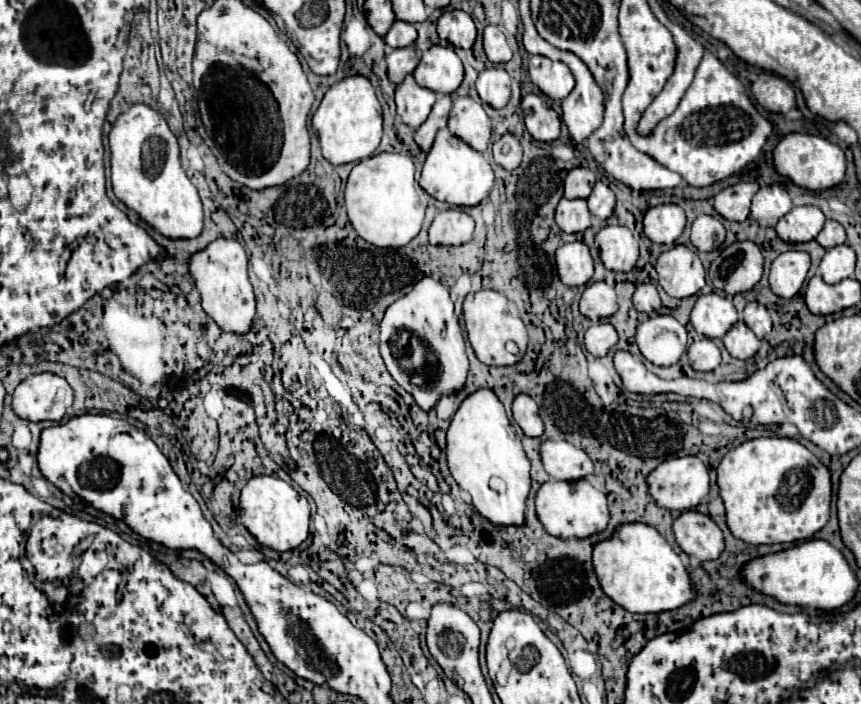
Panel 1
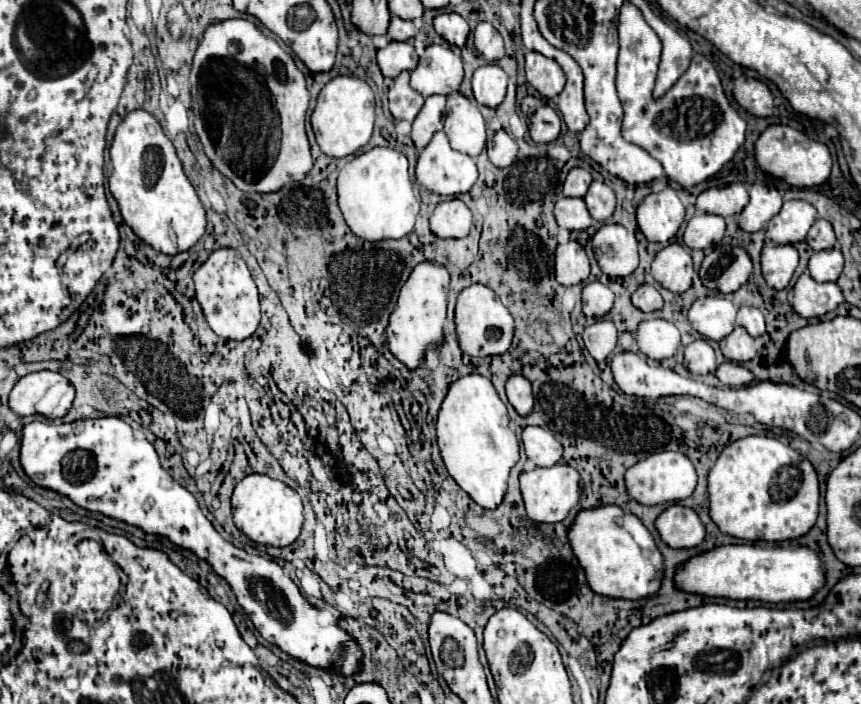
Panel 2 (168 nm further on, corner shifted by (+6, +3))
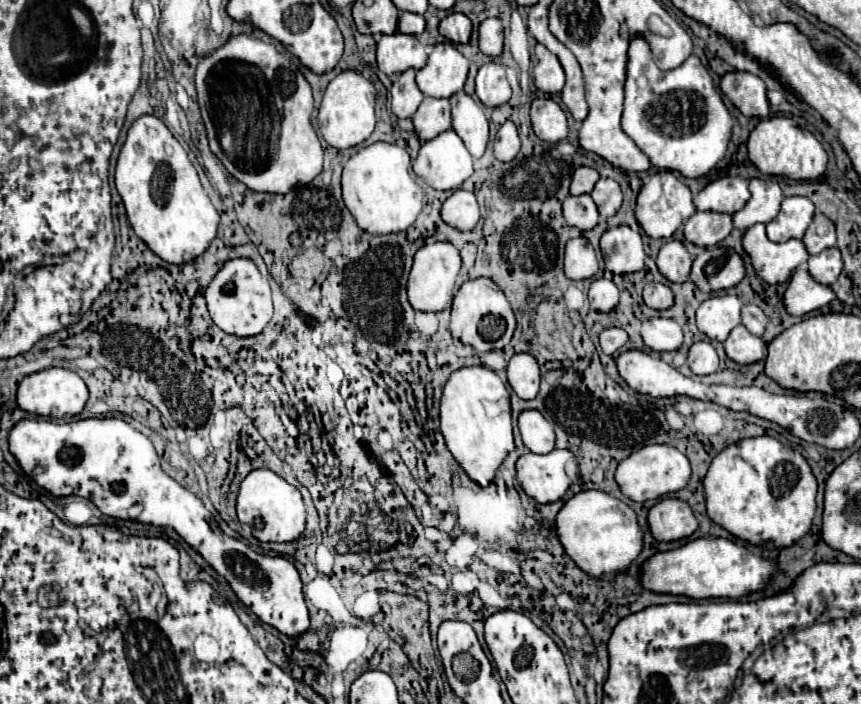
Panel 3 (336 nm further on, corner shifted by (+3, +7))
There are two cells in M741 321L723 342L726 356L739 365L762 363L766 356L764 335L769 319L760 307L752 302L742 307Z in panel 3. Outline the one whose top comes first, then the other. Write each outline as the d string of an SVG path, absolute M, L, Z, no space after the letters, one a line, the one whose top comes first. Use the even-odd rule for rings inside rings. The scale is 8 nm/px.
M751 302L750 305L744 304L741 312L742 325L744 325L750 333L753 333L753 335L764 338L769 319L766 318L762 309Z
M738 325L723 342L726 356L739 365L762 363L766 356L766 340Z

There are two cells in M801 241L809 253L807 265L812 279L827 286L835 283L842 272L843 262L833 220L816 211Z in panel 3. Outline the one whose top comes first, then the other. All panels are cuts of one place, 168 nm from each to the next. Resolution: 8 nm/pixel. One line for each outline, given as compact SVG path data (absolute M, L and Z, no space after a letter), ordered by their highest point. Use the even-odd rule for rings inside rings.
M816 211L812 223L801 239L809 255L837 246L837 234L833 220L827 214Z
M837 246L824 249L816 255L809 255L807 259L809 275L822 285L832 285L837 281L843 268L842 254Z

